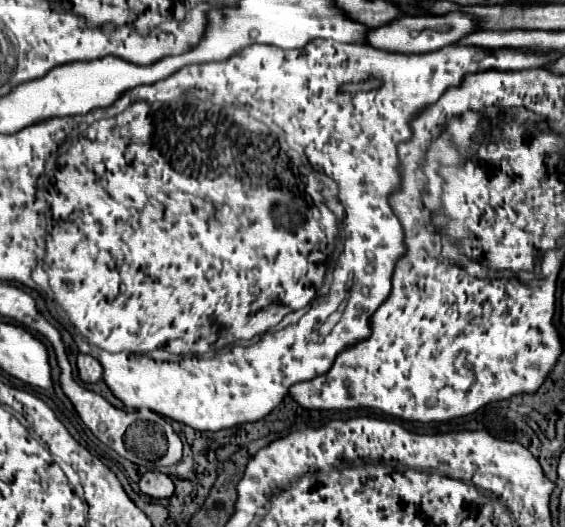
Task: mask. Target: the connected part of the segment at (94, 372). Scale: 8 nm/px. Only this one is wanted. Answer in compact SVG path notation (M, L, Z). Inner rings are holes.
M79 355L77 357L77 369L79 369L81 381L85 381L85 383L97 383L103 375L103 367L91 355Z

